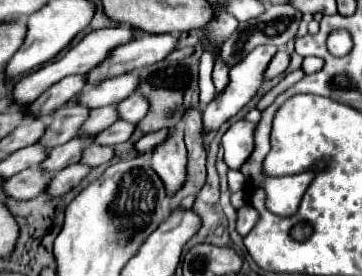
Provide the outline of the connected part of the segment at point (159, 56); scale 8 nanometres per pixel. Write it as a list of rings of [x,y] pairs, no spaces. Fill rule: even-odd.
[[[144,33],[142,37],[136,37],[134,41],[116,47],[110,53],[110,59],[106,59],[102,65],[94,67],[88,73],[88,83],[96,83],[100,79],[112,79],[126,71],[154,65],[156,61],[162,61],[164,57],[168,57],[174,51],[176,43],[178,43],[178,37],[174,35]]]

